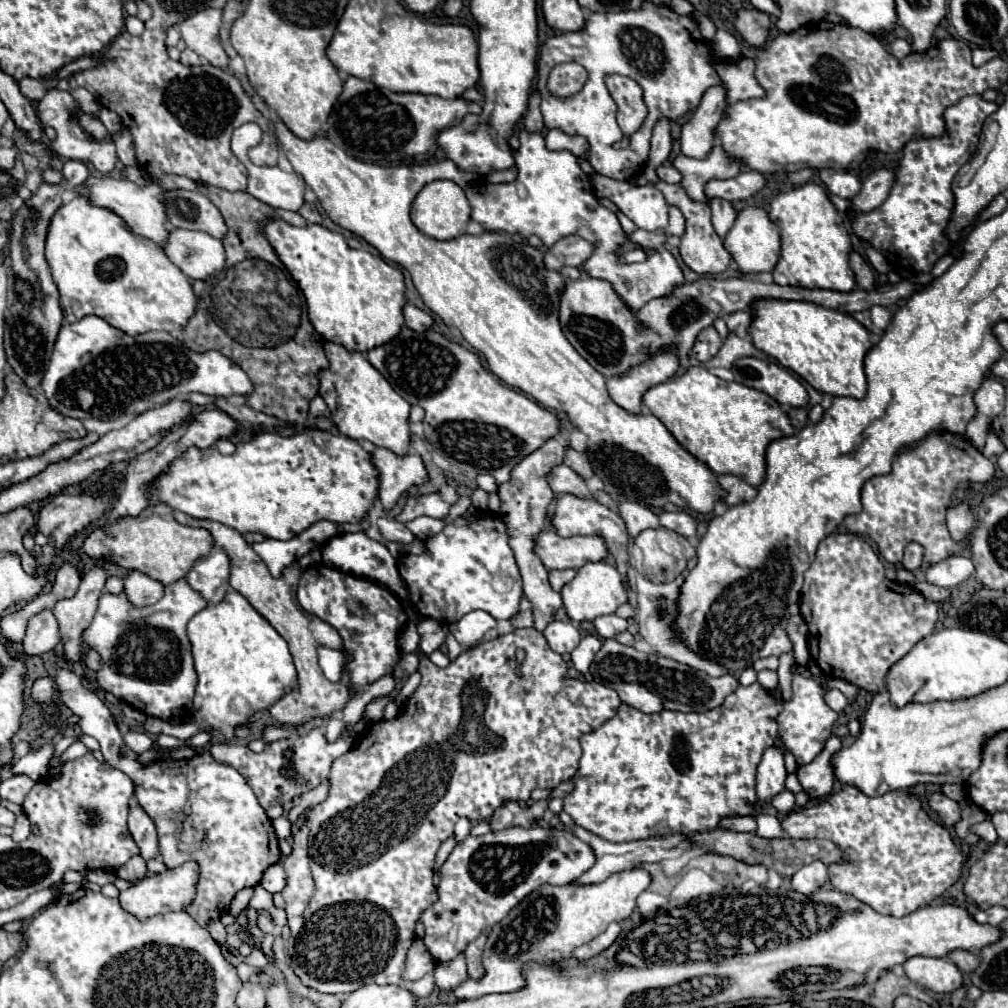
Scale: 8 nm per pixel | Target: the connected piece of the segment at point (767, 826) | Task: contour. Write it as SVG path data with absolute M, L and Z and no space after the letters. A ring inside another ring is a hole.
M758 815L756 821L758 821L758 835L760 835L760 837L774 839L774 837L782 837L782 835L784 835L778 817L772 817L772 815Z

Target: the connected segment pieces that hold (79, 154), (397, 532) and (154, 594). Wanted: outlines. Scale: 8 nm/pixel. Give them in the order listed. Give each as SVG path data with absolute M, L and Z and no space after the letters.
M52 89L44 95L44 99L38 103L38 119L42 125L52 125L56 129L56 139L52 141L52 147L58 155L66 157L66 159L76 159L82 163L92 165L96 171L100 173L110 173L116 165L116 147L114 143L100 143L96 141L82 125L82 121L74 115L76 111L82 111L80 103L68 93L68 91L60 91L60 89Z
M382 517L382 519L378 519L378 527L380 527L382 537L388 539L388 541L398 541L398 543L412 543L414 541L414 535L400 521Z
M130 571L124 579L124 593L134 607L154 605L162 597L164 585L160 581L150 579L140 571Z

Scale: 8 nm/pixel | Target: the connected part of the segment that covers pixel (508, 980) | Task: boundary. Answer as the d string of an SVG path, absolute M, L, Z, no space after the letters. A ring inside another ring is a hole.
M634 867L614 873L606 881L594 885L540 885L492 927L482 953L482 967L486 973L480 979L468 977L464 983L454 987L450 995L456 999L478 999L488 993L508 993L520 989L524 985L520 969L526 961L550 963L570 957L574 947L594 939L612 921L628 919L636 907L638 895L648 889L650 883L652 875L642 867Z

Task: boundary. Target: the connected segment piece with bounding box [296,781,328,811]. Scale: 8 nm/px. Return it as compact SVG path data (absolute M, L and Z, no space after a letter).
M324 781L324 783L320 783L316 789L312 789L312 791L308 791L308 793L304 793L298 801L296 801L296 807L300 807L300 809L310 809L310 807L314 807L314 805L318 805L318 803L322 803L324 799L326 799L326 793L328 793L328 781Z

